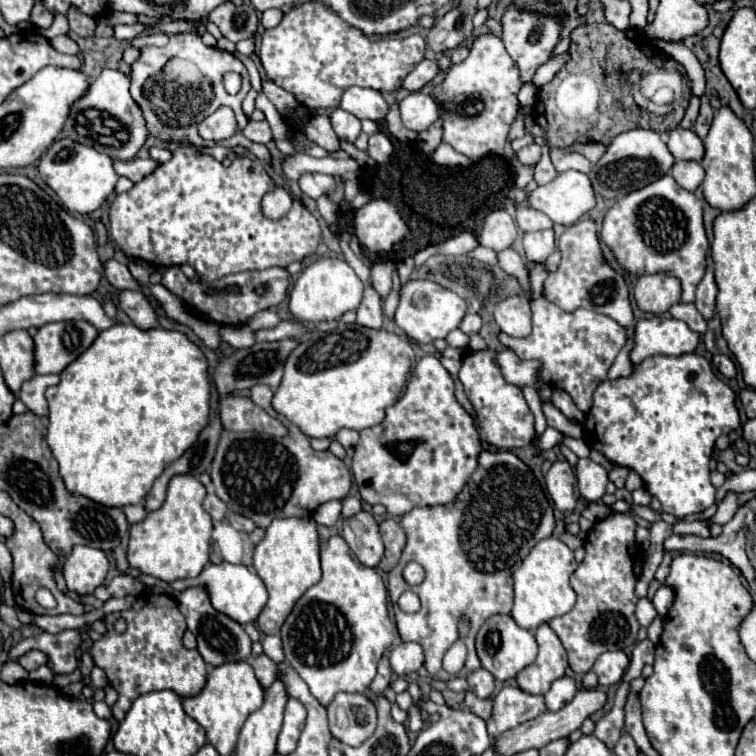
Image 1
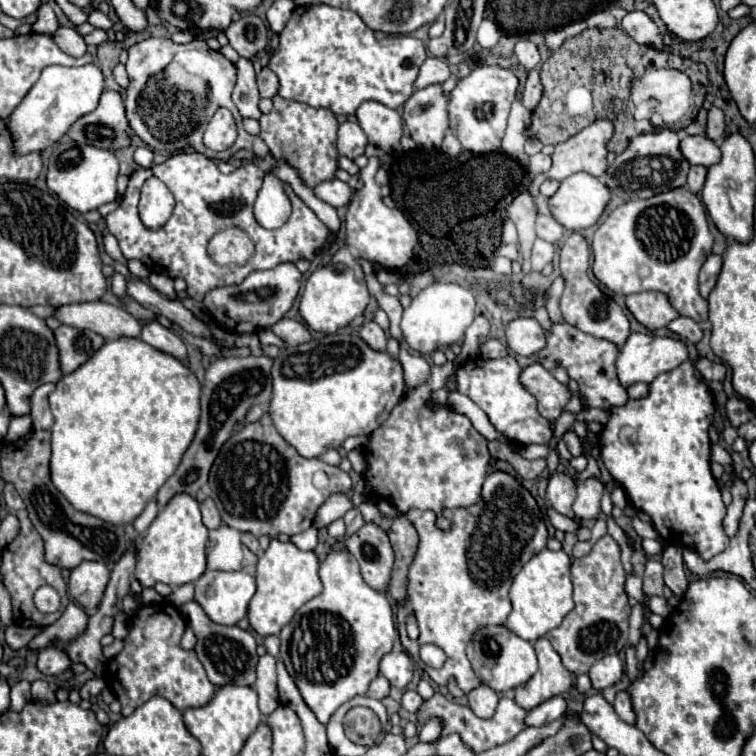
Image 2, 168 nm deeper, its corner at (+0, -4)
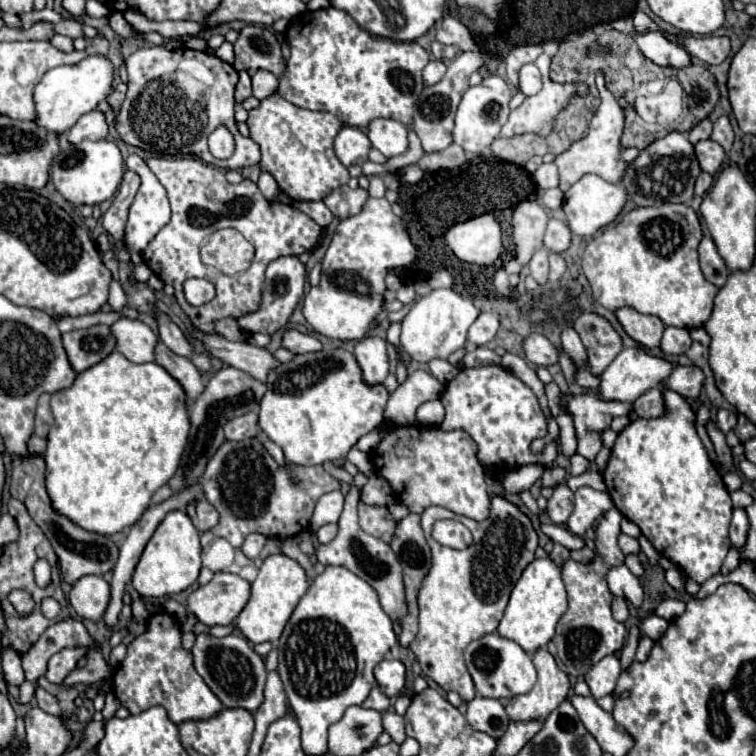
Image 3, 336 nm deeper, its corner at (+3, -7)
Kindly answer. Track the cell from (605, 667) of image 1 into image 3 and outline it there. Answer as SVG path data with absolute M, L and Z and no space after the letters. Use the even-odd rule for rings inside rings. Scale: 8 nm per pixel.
M606 656L598 664L594 664L586 674L586 684L590 686L590 692L594 698L602 698L614 692L616 680L620 676L620 660L616 656Z

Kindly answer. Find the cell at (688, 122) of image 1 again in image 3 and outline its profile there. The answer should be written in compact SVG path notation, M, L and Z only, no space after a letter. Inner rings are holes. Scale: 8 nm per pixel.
M706 118L706 120L702 120L698 126L694 126L694 128L688 132L688 140L690 140L692 144L696 144L696 142L700 142L700 140L708 140L710 134L712 134L712 122Z

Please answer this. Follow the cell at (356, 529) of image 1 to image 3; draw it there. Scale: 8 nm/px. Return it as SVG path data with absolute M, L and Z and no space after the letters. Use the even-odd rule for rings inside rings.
M358 486L350 488L350 492L346 494L346 504L344 504L344 510L340 514L340 520L338 520L338 534L332 542L324 544L324 546L318 546L316 550L316 556L318 556L318 562L322 562L324 566L344 566L348 568L350 572L354 572L358 578L366 580L380 596L380 604L384 608L384 612L392 618L392 622L400 622L404 616L406 616L406 594L404 594L404 582L402 582L402 566L398 564L398 558L394 556L392 548L366 534L360 524L358 524L358 514L356 514L356 506L358 506Z

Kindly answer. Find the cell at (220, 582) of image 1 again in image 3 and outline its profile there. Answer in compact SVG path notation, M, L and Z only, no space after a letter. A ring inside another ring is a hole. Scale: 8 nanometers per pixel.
M216 572L214 578L198 586L188 596L188 610L204 624L230 624L250 598L250 584L232 572Z

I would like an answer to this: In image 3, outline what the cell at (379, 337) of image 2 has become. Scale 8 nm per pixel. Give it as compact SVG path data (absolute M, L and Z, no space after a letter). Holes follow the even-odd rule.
M368 336L356 342L354 358L362 370L362 380L368 386L382 384L388 376L388 356L386 342L378 336Z

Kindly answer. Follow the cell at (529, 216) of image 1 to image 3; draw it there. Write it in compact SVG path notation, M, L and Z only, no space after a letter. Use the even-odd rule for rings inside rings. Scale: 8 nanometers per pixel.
M552 218L548 222L548 230L546 230L546 236L544 236L544 246L552 252L562 254L570 248L570 242L572 242L572 232L570 232L568 224Z

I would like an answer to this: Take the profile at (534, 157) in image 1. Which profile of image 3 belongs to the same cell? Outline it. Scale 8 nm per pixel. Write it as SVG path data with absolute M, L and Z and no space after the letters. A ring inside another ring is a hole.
M542 164L536 172L534 172L534 182L538 184L538 188L548 190L548 188L556 188L560 178L558 178L558 168L554 164Z

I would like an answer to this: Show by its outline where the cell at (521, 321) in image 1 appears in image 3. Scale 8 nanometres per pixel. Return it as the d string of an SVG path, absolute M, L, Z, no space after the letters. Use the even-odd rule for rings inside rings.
M528 336L524 340L524 354L536 366L552 366L558 362L558 348L546 336Z

